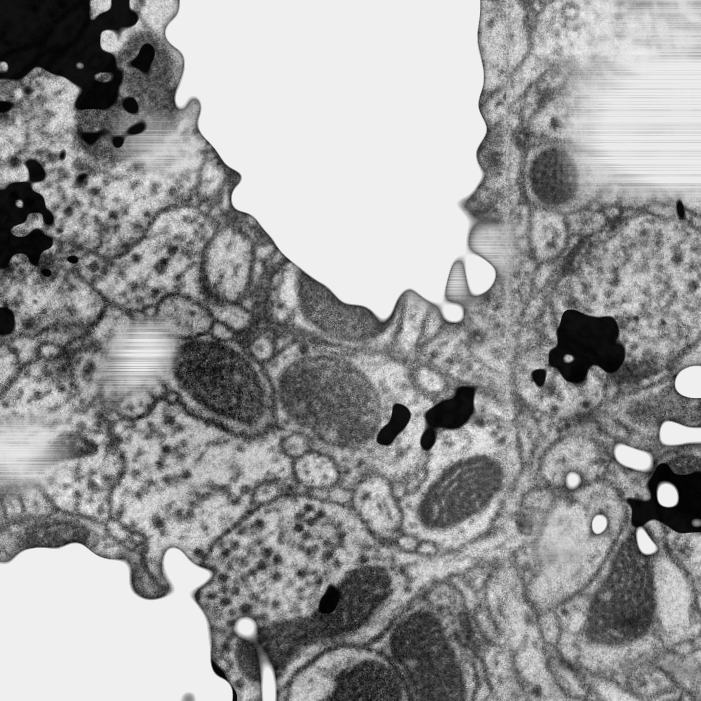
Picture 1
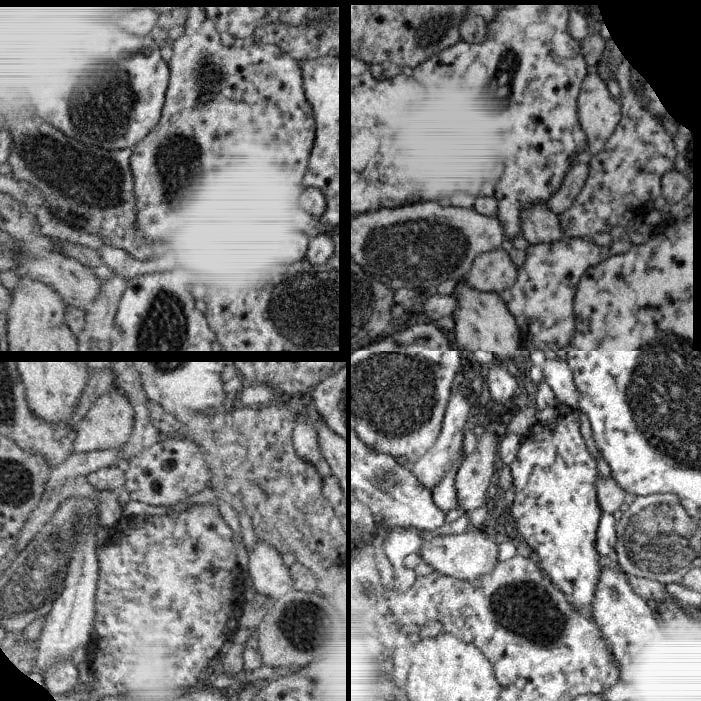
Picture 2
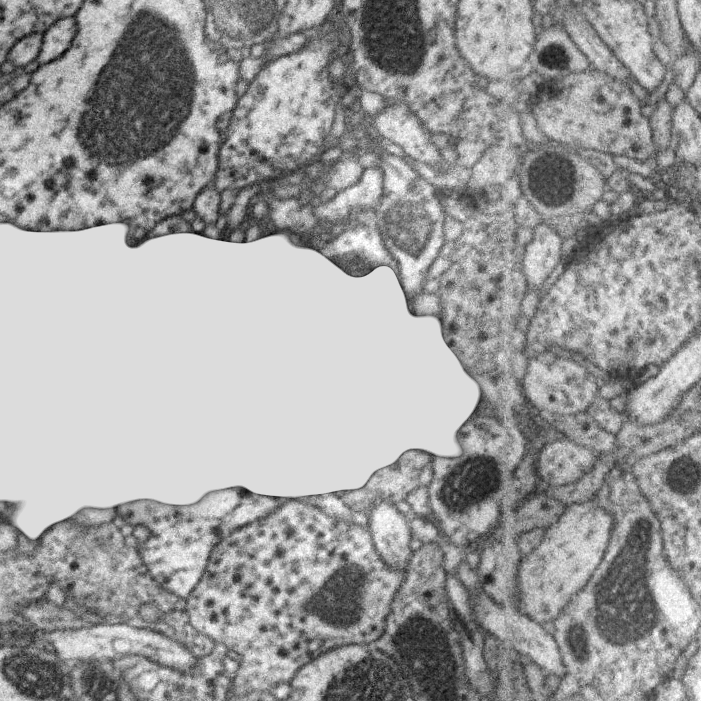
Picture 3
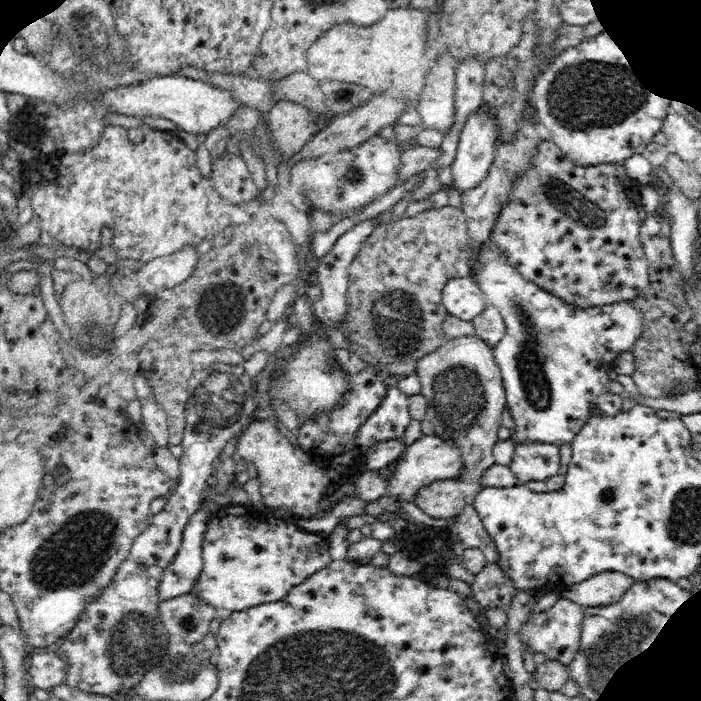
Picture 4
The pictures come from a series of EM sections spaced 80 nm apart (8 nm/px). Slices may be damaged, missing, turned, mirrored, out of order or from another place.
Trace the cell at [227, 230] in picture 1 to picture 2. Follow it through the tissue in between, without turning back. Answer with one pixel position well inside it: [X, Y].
[484, 325]

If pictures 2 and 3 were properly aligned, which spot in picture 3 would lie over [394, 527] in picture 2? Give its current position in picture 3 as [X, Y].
[433, 188]

